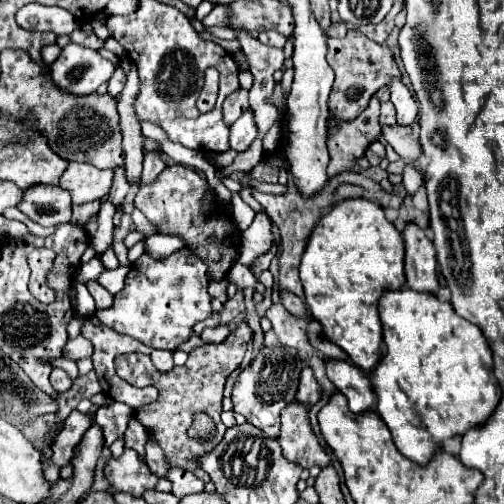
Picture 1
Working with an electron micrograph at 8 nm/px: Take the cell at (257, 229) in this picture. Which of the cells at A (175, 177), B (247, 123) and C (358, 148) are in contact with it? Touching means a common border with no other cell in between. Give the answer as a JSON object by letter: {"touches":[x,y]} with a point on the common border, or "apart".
{"A":{"touches":[240,246]},"B":"apart","C":"apart"}

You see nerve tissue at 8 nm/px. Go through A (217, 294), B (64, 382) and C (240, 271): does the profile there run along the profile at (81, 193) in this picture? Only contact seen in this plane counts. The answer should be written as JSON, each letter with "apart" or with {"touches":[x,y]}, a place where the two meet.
{"A":"apart","B":"apart","C":"apart"}

